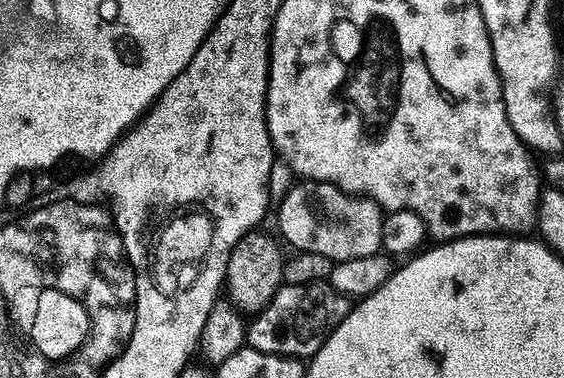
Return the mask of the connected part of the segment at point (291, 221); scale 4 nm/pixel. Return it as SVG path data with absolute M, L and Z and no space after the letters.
M298 180L277 206L277 233L283 239L286 237L295 251L316 252L335 263L372 256L382 250L384 211L378 203L363 194L350 194L331 182Z

